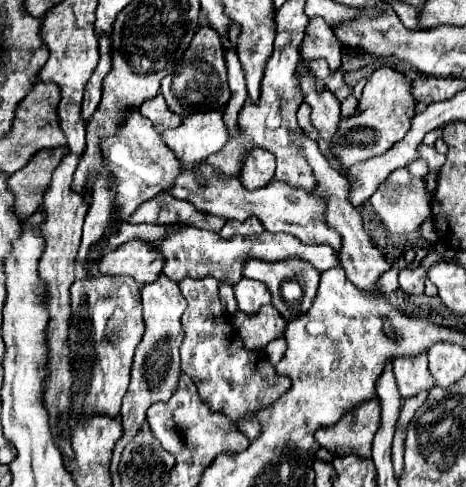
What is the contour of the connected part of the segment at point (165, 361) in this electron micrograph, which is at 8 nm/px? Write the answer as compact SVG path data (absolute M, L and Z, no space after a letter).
M164 274L152 284L146 284L142 288L142 304L144 304L144 324L146 332L136 348L134 356L134 366L132 366L132 380L130 388L122 400L122 426L124 426L124 436L114 448L114 458L120 458L124 446L136 436L140 426L146 420L146 410L154 402L168 402L170 396L176 392L178 378L180 378L180 344L184 338L184 330L180 324L180 316L184 314L186 308L186 298L182 296L180 288L176 282L168 280Z

